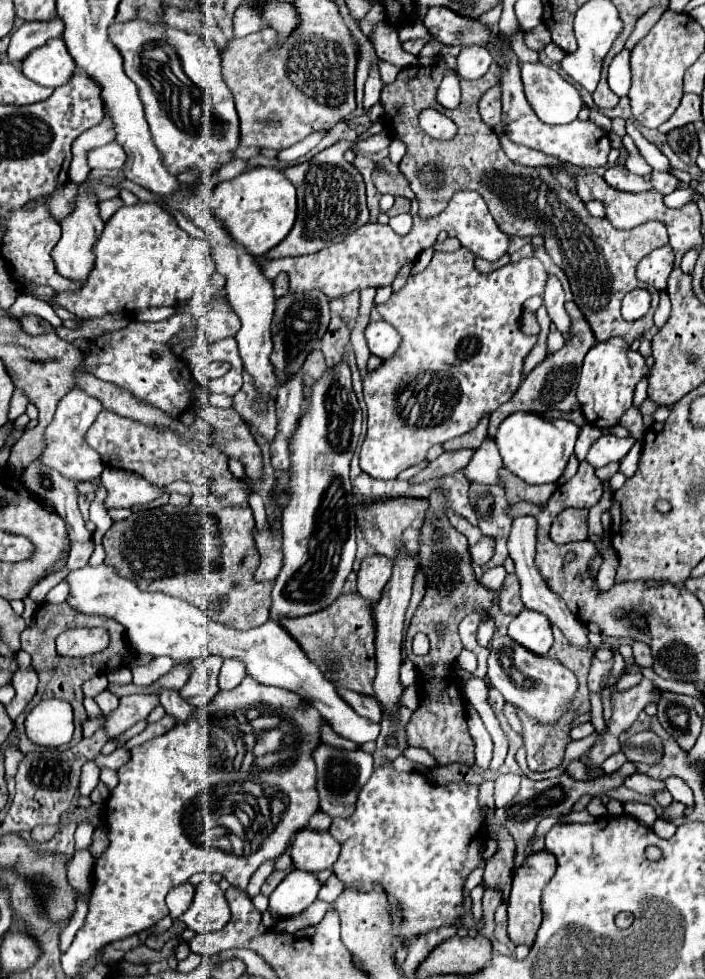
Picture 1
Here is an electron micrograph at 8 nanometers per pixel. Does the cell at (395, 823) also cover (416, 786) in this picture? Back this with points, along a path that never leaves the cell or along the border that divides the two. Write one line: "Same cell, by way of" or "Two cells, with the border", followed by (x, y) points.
Same cell, by way of (409, 816)

